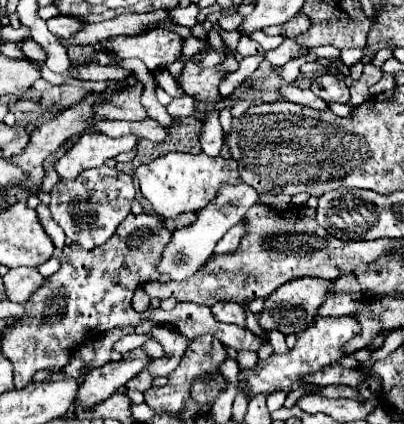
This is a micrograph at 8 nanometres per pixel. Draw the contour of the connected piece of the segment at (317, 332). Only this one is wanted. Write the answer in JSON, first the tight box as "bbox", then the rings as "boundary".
{"bbox":[248,315,360,397],"boundary":[[[342,315],[342,317],[316,317],[314,325],[304,329],[298,335],[296,347],[290,349],[286,355],[270,355],[266,361],[260,361],[252,371],[248,371],[248,385],[250,393],[248,397],[254,397],[256,393],[274,393],[274,391],[290,391],[290,387],[304,377],[306,373],[322,371],[324,367],[336,365],[340,359],[344,359],[344,345],[360,333],[360,321],[356,321],[354,315]]]}

